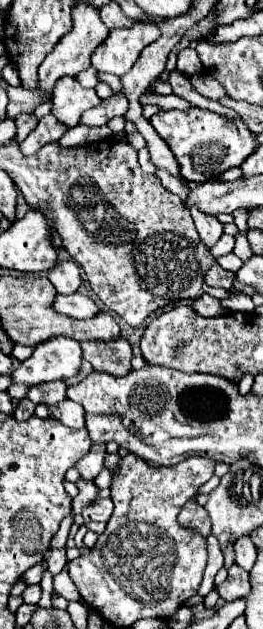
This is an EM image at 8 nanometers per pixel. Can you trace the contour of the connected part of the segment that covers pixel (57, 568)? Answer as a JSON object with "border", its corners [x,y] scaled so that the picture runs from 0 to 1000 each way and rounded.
{"border":[[[194,874],[179,887],[186,887],[186,909],[194,909],[202,916],[217,916],[217,913],[240,906],[247,893],[255,893],[247,874]]]}

